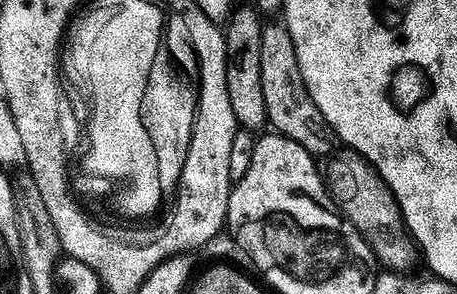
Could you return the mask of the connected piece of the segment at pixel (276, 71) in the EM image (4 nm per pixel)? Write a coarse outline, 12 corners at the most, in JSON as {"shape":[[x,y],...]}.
{"shape":[[283,22],[261,33],[267,122],[316,160],[381,268],[418,260],[394,193],[337,141]]}

